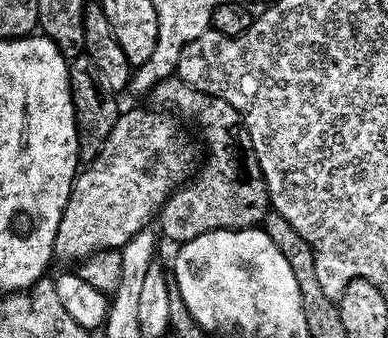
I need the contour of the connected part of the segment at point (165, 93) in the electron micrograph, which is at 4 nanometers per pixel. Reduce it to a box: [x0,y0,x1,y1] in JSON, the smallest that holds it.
[152,76,271,244]

